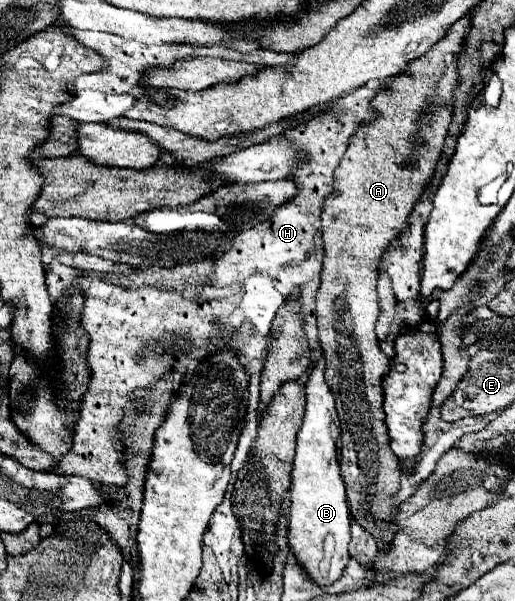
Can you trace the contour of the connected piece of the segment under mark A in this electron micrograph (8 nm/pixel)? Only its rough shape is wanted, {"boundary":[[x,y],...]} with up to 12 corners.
{"boundary":[[459,19],[371,105],[323,203],[317,293],[353,519],[383,549],[377,275],[447,137]]}

